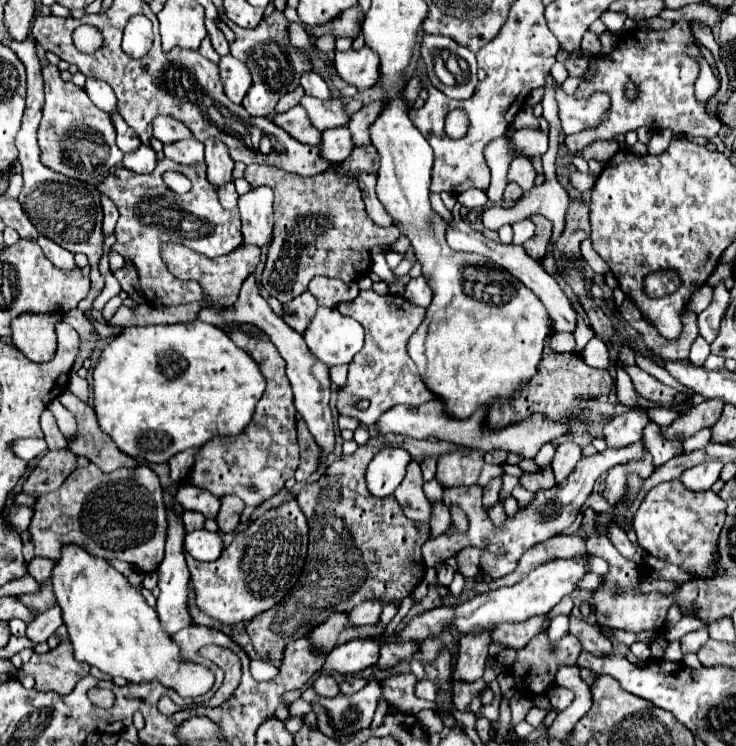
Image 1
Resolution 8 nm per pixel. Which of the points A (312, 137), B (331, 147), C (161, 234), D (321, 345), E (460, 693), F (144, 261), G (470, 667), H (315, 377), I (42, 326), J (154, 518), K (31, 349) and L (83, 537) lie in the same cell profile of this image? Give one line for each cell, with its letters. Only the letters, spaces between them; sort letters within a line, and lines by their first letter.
A
B
C F
D
E
G
H
I K
J L

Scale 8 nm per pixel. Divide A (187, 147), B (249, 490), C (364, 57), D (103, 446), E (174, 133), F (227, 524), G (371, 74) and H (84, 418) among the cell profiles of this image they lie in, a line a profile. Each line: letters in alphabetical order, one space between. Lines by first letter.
A
B
C G
D H
E
F

